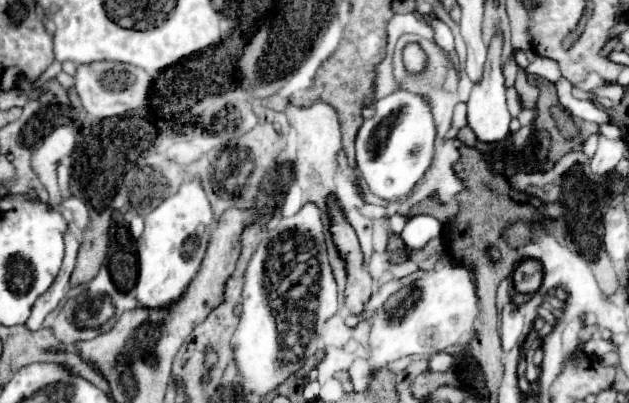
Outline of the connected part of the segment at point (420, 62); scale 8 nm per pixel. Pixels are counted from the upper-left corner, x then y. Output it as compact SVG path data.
M411 42L403 48L403 64L411 74L421 74L427 68L427 52L419 44Z

